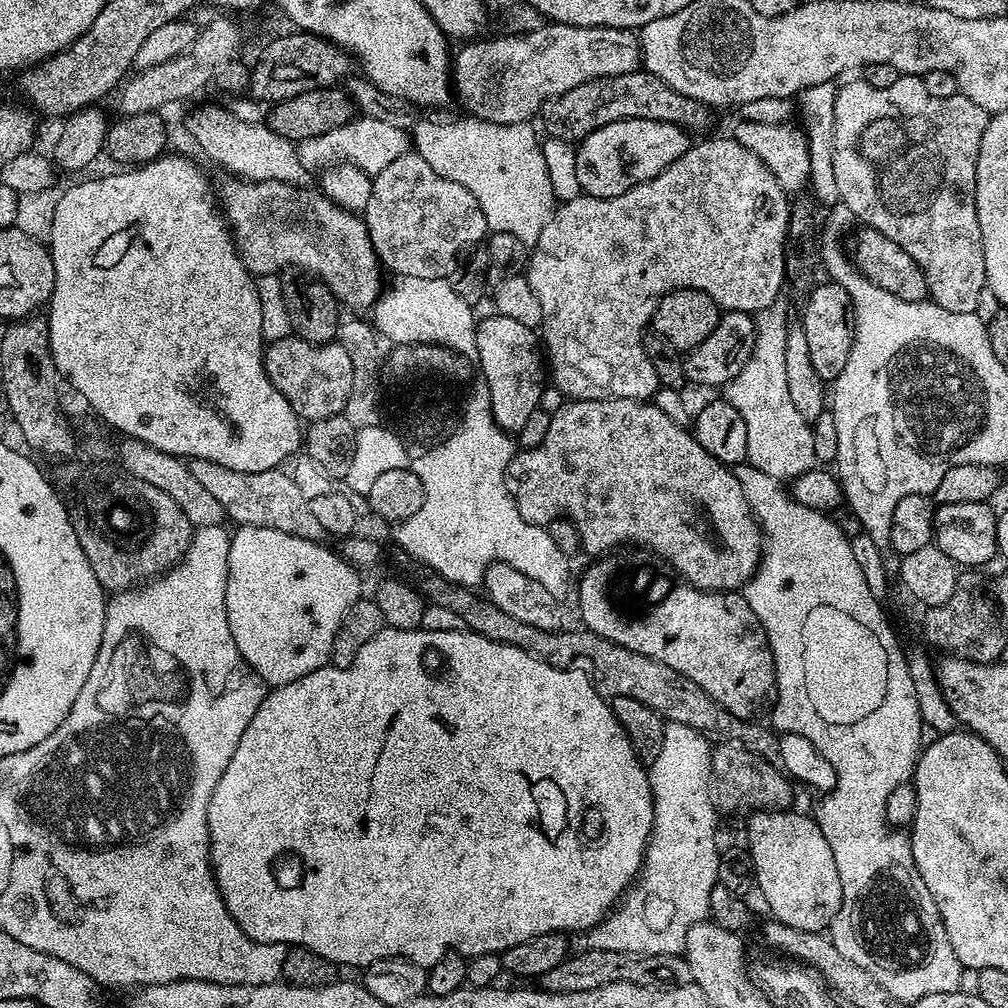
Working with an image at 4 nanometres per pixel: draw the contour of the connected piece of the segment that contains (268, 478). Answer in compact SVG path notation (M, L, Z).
M193 460L190 467L194 479L210 493L211 497L222 502L224 515L229 521L233 520L233 525L266 526L270 530L282 530L282 534L294 534L298 538L317 542L325 539L326 534L322 526L318 526L318 518L314 518L314 510L310 510L309 497L304 496L303 490L296 485L295 478L287 476L284 470L226 470L226 466L218 466L205 460Z

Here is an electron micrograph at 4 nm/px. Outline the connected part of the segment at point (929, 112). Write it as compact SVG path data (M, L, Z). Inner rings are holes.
M900 75L898 82L878 90L878 86L870 86L863 78L856 78L849 84L840 84L836 90L834 102L834 178L838 181L840 203L852 211L853 217L861 225L878 230L878 234L886 234L890 242L898 242L914 262L922 270L926 278L928 295L931 303L942 310L954 310L954 314L975 312L978 306L978 294L986 287L986 254L982 250L982 230L978 226L978 210L976 209L976 171L978 170L978 150L982 146L982 134L986 134L986 126L990 113L982 110L982 106L970 102L970 98L959 94L950 98L934 98L934 94L926 91L923 79L919 76Z

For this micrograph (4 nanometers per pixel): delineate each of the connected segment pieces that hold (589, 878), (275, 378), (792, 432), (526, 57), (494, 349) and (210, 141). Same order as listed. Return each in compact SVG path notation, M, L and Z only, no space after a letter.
M386 626L386 627L385 627L385 628L383 628L383 630L382 630L382 631L381 631L381 632L379 632L379 633L378 633L378 634L374 634L374 638L370 638L370 642L366 642L366 646L362 646L362 650L358 650L358 654L357 654L357 655L356 655L356 657L355 657L355 658L354 658L354 662L353 662L353 663L352 663L352 664L351 664L351 666L349 666L349 667L348 667L348 668L333 668L333 667L331 667L331 666L325 666L325 667L323 667L323 668L319 668L319 669L318 669L318 670L314 670L314 671L313 671L313 672L311 672L311 673L310 673L310 674L306 674L306 675L305 675L305 676L303 676L303 677L302 677L302 678L298 678L298 682L286 682L286 686L278 686L278 687L277 687L277 688L272 688L272 689L271 689L271 690L268 690L268 691L265 691L265 693L264 693L264 701L263 701L263 702L262 702L262 706L258 706L258 710L254 710L254 718L250 718L250 726L246 726L246 734L242 734L242 738L241 738L241 739L240 739L240 741L239 741L239 742L238 742L238 750L234 750L234 758L230 758L230 766L226 766L226 770L225 770L225 771L224 771L224 773L223 773L223 774L222 774L222 778L218 778L218 786L214 786L214 794L213 794L213 795L212 795L212 797L211 797L211 798L210 798L210 806L209 806L209 807L208 807L208 834L209 834L209 836L211 836L211 838L212 838L212 862L211 862L211 865L212 865L212 873L214 873L214 874L215 874L215 876L216 876L216 884L217 884L217 885L218 885L218 886L219 886L219 888L220 888L220 893L221 893L221 894L222 894L222 898L223 898L223 899L224 899L224 901L225 901L225 902L226 902L226 906L227 906L227 907L228 907L228 909L229 909L229 910L230 910L230 914L231 914L231 915L232 915L232 917L233 917L233 918L234 918L234 922L238 922L238 926L239 926L239 927L240 927L240 929L241 929L241 930L242 930L242 931L243 931L243 932L244 932L244 934L245 934L245 935L246 935L246 936L248 936L248 937L250 937L250 939L252 939L252 940L257 940L257 941L258 941L258 942L262 942L262 943L263 943L263 944L283 944L283 945L285 945L285 946L295 946L295 947L297 947L297 948L309 948L309 949L310 949L310 950L314 950L314 954L322 954L322 958L326 958L326 959L327 959L327 960L329 960L329 962L330 962L330 963L331 963L331 964L335 964L335 965L337 965L337 966L343 966L343 964L349 964L349 966L350 966L350 967L352 967L352 968L357 968L357 970L363 970L363 969L365 969L365 968L367 968L367 967L368 967L368 965L369 965L369 964L373 964L373 963L374 963L374 962L378 962L378 961L379 961L379 960L381 960L381 959L382 959L382 958L394 958L394 957L395 957L395 956L400 956L400 957L402 957L402 958L403 958L403 959L404 959L404 960L408 960L408 961L409 961L409 962L410 962L410 963L412 963L412 964L417 964L417 965L418 965L418 966L422 966L422 967L423 967L423 968L429 968L429 966L431 966L431 965L432 965L432 964L433 964L433 963L434 963L434 962L438 962L438 958L442 958L442 957L443 957L443 956L444 956L444 955L445 955L445 954L446 954L446 953L448 953L448 952L457 952L457 953L458 953L458 954L459 954L459 955L460 955L460 956L463 956L463 957L465 957L465 958L471 958L471 957L474 957L474 956L478 956L478 955L484 955L484 954L490 954L490 953L492 953L492 952L493 952L493 953L497 953L497 954L499 954L499 953L502 953L502 952L504 952L504 951L505 951L505 950L507 950L507 949L508 949L508 948L513 948L513 947L514 947L514 946L518 946L518 945L519 945L519 944L521 944L521 943L522 943L522 942L530 942L530 941L531 941L531 940L533 940L533 939L534 939L534 938L538 938L538 937L539 937L539 936L545 936L545 935L546 935L546 934L550 934L550 933L551 933L551 932L558 932L558 933L561 933L561 934L568 934L568 933L572 933L572 932L580 932L580 934L584 934L584 933L587 933L587 931L588 931L588 929L589 929L589 928L595 928L595 927L596 927L596 925L597 925L597 924L599 924L599 923L600 923L600 921L601 921L601 920L603 920L603 919L604 919L604 917L605 917L605 916L607 916L607 915L608 915L608 913L609 913L609 911L610 911L610 909L611 909L611 908L612 908L612 907L613 907L613 905L615 905L615 904L616 904L616 903L617 903L617 901L619 901L619 900L620 900L620 899L621 899L621 897L623 897L623 896L624 896L624 895L625 895L625 893L627 893L627 891L628 891L628 889L629 889L629 888L631 888L631 887L632 887L632 885L633 885L633 883L634 883L634 881L635 881L635 879L636 879L636 877L637 877L637 876L639 876L639 875L640 875L640 868L641 868L641 867L642 867L642 866L643 866L643 865L644 865L644 851L645 851L645 850L646 850L646 846L647 846L647 845L648 845L648 839L649 839L649 838L650 838L650 834L651 834L651 833L652 833L652 823L653 823L653 822L654 822L654 802L653 802L653 801L652 801L652 791L651 791L651 790L650 790L650 782L649 782L649 781L648 781L648 769L647 769L647 767L646 767L646 765L645 765L645 764L643 764L643 763L642 763L642 761L640 761L640 759L639 759L639 758L638 758L638 754L637 754L637 753L636 753L636 751L635 751L635 750L634 750L634 746L630 746L630 738L629 738L629 737L628 737L628 735L627 735L627 734L626 734L626 730L622 730L622 726L621 726L621 725L620 725L620 723L619 723L619 722L618 722L618 718L614 718L614 714L613 714L613 713L612 713L612 706L611 706L611 703L609 703L609 701L608 701L608 700L607 700L607 699L605 699L605 697L602 697L602 696L600 696L600 695L599 695L599 694L598 694L598 690L594 690L594 686L590 686L590 678L586 678L586 674L582 674L582 670L558 670L558 669L557 669L557 668L555 668L555 667L554 667L554 666L546 666L546 662L542 662L542 661L541 661L541 660L539 660L539 659L538 659L538 658L534 658L534 657L533 657L533 656L531 656L531 655L530 655L530 654L526 654L526 650L518 650L518 646L510 646L510 645L509 645L509 644L503 644L503 643L502 643L502 642L494 642L494 641L493 641L493 640L491 640L491 639L490 639L490 638L486 638L486 637L485 637L485 636L483 636L483 635L482 635L482 634L478 634L478 633L477 633L477 632L470 632L470 631L467 631L467 630L465 630L465 631L462 631L462 632L425 632L425 631L423 631L423 630L398 630L398 629L397 629L397 628L389 628L389 627L387 627L387 626Z
M290 334L281 340L273 340L264 350L264 369L270 378L270 382L290 402L290 406L300 417L301 421L311 422L341 415L346 406L346 398L350 398L352 389L352 367L350 366L350 354L339 342L330 344L315 344L306 342L295 334Z
M779 303L772 304L766 310L755 313L756 341L754 342L752 357L742 367L741 372L726 385L726 398L738 414L742 414L742 422L746 422L746 450L747 463L753 464L762 474L770 474L781 482L795 481L796 477L813 471L817 463L814 454L814 442L804 440L804 427L809 421L798 412L794 402L790 400L790 389L786 387L786 334L790 317Z
M544 23L541 28L530 34L513 36L496 34L493 40L476 38L465 43L464 48L454 56L450 69L450 79L454 85L455 95L460 95L465 113L477 120L498 122L499 124L527 124L544 107L544 103L582 82L597 80L599 76L617 76L630 74L641 67L640 37L630 28L583 28L573 24Z
M491 314L479 321L476 326L476 345L478 354L475 359L480 363L482 383L490 394L492 416L505 431L518 432L526 424L530 414L539 409L540 400L546 387L546 376L542 374L542 348L539 337L528 326L514 318Z
M204 104L184 120L184 128L196 139L196 144L217 164L228 171L227 175L242 180L283 180L300 182L306 169L296 153L297 145L282 138L273 128L251 124L235 117L227 107Z

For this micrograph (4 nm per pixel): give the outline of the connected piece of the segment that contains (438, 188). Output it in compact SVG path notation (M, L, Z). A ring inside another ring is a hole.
M414 150L402 154L402 158L390 162L386 170L371 177L366 195L368 201L364 204L362 219L383 265L396 272L397 277L445 279L455 269L461 255L477 247L490 232L486 214L482 214L482 206L478 206L474 194L470 194L466 186L458 186L458 182L450 182L450 178L435 172L426 158Z

